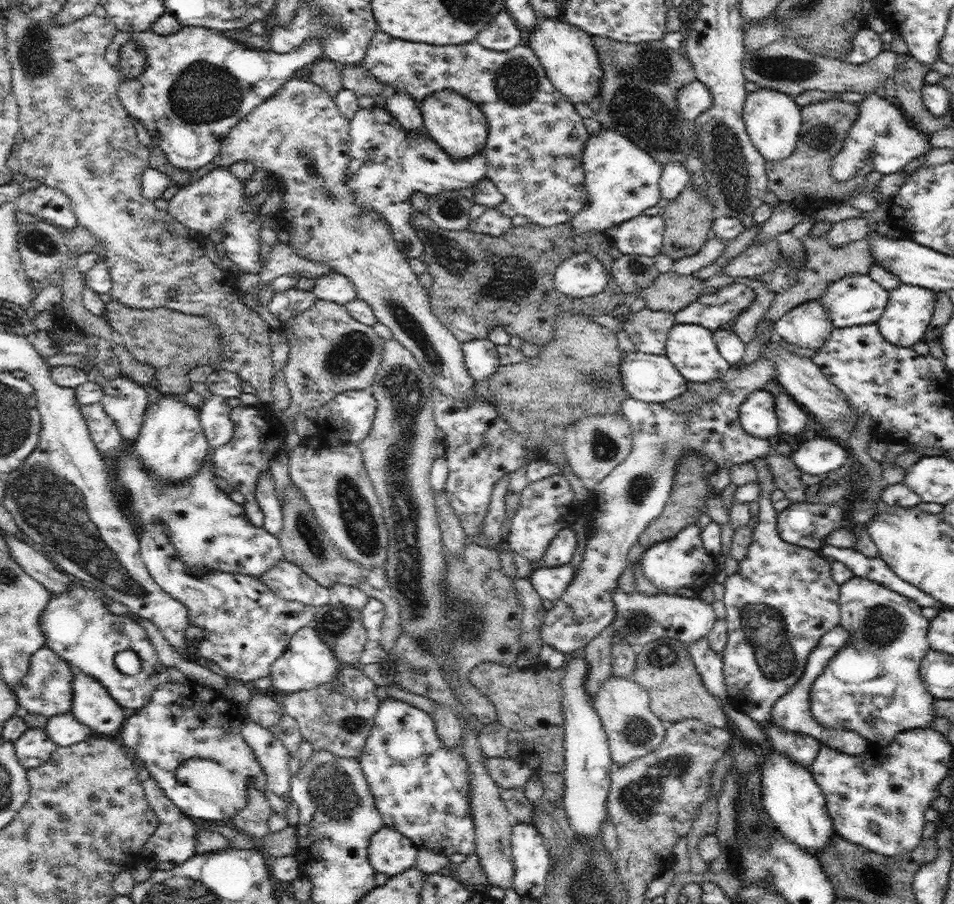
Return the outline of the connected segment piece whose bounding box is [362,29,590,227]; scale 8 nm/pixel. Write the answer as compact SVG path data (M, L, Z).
M375 31L374 38L362 66L383 85L390 84L398 90L408 92L419 104L432 92L452 90L468 100L478 104L488 122L488 136L483 154L488 160L486 177L504 195L514 212L526 216L540 227L570 222L578 211L588 203L588 192L584 186L584 168L582 168L582 151L590 134L584 126L584 118L574 109L572 101L562 95L547 77L544 67L528 44L521 43L506 52L484 48L475 40L468 44L456 46L434 46L434 44L394 40L384 32Z

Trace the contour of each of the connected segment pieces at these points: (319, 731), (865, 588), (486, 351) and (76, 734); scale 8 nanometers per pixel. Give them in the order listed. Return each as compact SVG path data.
M343 666L334 680L285 695L281 707L286 715L294 718L302 739L312 745L314 753L327 751L336 757L359 759L381 703L374 693L376 687L363 670Z
M854 577L847 580L844 584L840 585L840 620L839 625L844 626L848 632L850 632L850 638L846 646L840 649L832 659L830 659L829 665L824 669L823 674L812 684L812 688L809 692L810 700L810 713L813 720L821 725L821 728L829 729L836 732L852 731L857 732L859 736L866 738L871 745L877 744L880 747L886 747L892 744L894 738L901 732L918 728L933 728L934 720L937 718L937 713L934 707L934 698L932 693L928 691L922 677L920 677L920 662L924 660L924 656L931 649L928 642L927 632L929 629L930 621L926 619L922 614L921 606L910 598L882 586L882 584L875 583L872 580L866 580L864 578Z
M488 338L462 343L463 362L473 380L488 380L500 366L496 345Z
M71 711L52 716L47 721L45 730L48 737L60 747L73 746L94 734L90 728L79 722Z

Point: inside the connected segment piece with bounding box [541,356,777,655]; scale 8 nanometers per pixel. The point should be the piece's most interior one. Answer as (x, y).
(619, 508)

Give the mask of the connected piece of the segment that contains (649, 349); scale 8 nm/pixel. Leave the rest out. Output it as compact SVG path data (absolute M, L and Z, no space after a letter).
M646 307L626 319L623 327L636 351L664 355L670 329L677 323L675 314Z

